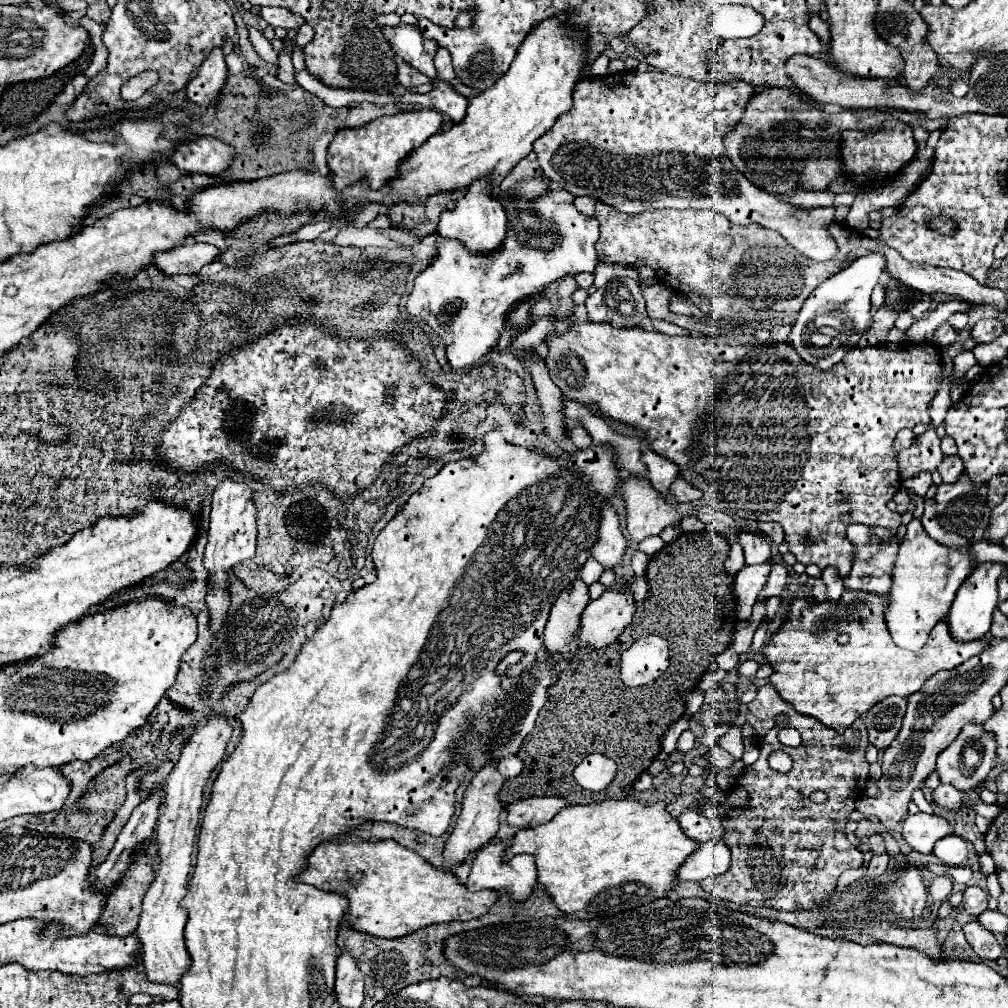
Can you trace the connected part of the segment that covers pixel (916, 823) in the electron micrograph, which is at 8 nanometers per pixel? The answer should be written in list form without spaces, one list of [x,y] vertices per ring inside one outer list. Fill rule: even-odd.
[[[924,812],[906,816],[902,826],[902,838],[912,850],[920,854],[930,854],[934,844],[948,834],[952,834],[952,826],[944,818],[930,816]]]

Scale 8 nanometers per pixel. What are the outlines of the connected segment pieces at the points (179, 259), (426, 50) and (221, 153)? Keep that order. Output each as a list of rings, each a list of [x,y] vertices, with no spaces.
[[[186,244],[170,252],[156,256],[156,266],[168,276],[174,274],[198,274],[202,266],[214,262],[220,256],[220,250],[212,244]]]
[[[408,24],[382,26],[382,32],[384,32],[386,42],[390,44],[392,52],[398,58],[402,58],[412,68],[426,74],[430,80],[436,80],[436,68],[434,68],[432,60],[434,60],[438,46],[434,44],[434,40],[422,38],[422,34],[418,34],[418,28],[408,26]]]
[[[198,138],[180,144],[172,160],[180,170],[190,174],[218,176],[232,164],[234,156],[236,150],[230,144],[224,144],[216,138]]]

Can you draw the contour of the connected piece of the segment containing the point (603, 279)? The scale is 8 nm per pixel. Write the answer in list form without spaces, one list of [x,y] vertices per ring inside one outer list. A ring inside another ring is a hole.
[[[598,262],[596,270],[594,270],[594,286],[600,288],[604,286],[606,282],[610,282],[614,276],[628,276],[628,278],[634,278],[636,282],[640,282],[640,272],[638,270],[628,270],[626,264],[604,264],[604,262]]]

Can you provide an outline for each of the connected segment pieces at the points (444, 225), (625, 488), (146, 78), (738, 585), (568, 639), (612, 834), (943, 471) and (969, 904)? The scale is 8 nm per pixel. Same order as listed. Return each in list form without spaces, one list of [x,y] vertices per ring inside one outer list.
[[[486,180],[472,184],[470,190],[462,200],[456,202],[456,208],[452,212],[444,210],[440,216],[438,234],[444,238],[456,238],[462,240],[462,244],[476,256],[486,256],[490,252],[498,252],[502,248],[502,240],[506,238],[506,214],[502,204],[498,200],[492,200],[492,188],[486,184]]]
[[[628,474],[626,478],[622,478],[620,482],[620,490],[622,490],[622,500],[624,500],[624,506],[626,506],[626,524],[628,524],[628,534],[632,536],[632,540],[636,542],[642,542],[644,538],[648,536],[656,536],[660,534],[664,528],[668,526],[674,526],[674,524],[680,525],[680,530],[683,533],[686,532],[701,532],[705,530],[705,525],[700,522],[696,517],[682,517],[680,512],[668,504],[660,492],[656,492],[650,484],[648,478],[638,478],[638,476],[632,476]]]
[[[142,72],[134,78],[130,78],[124,86],[122,86],[122,98],[124,100],[136,100],[140,98],[148,88],[152,88],[158,82],[158,76],[154,72]]]
[[[772,562],[770,564],[760,564],[760,566],[744,566],[736,574],[732,596],[736,598],[738,620],[748,620],[750,618],[752,606],[758,598],[758,592],[764,588],[764,584],[768,580],[770,568],[772,568]]]
[[[576,578],[570,584],[570,588],[562,590],[562,594],[556,598],[550,610],[544,630],[544,646],[548,652],[562,650],[566,662],[570,662],[576,656],[578,648],[574,644],[574,634],[578,632],[580,616],[588,602],[588,586],[582,582],[582,578]]]
[[[632,798],[566,806],[550,822],[518,830],[504,852],[504,860],[508,862],[514,854],[532,854],[538,870],[538,884],[564,914],[572,914],[580,920],[606,918],[640,904],[650,904],[666,896],[674,886],[674,872],[698,848],[694,840],[684,836],[678,820],[672,818],[664,806],[662,802],[642,806]]]
[[[946,456],[937,471],[942,476],[944,484],[954,484],[962,474],[962,460],[958,460],[958,456]]]
[[[978,886],[966,888],[962,906],[964,906],[972,916],[980,916],[980,914],[988,908],[988,892],[982,890],[982,888],[978,888]]]

